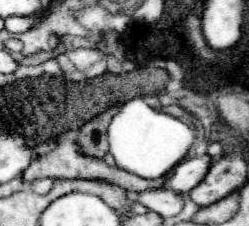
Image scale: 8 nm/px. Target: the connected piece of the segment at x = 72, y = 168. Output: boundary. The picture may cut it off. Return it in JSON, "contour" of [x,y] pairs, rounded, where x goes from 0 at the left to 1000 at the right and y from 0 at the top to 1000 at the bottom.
{"contour":[[[221,619],[221,655],[181,673],[181,681],[157,681],[149,699],[133,699],[133,717],[116,726],[116,743],[92,761],[92,796],[108,805],[133,805],[141,788],[173,788],[173,779],[197,779],[197,788],[414,788],[430,805],[454,805],[454,814],[478,814],[486,832],[502,832],[510,850],[566,850],[566,841],[614,841],[614,832],[639,832],[655,814],[655,788],[622,788],[622,796],[590,796],[590,788],[558,788],[478,735],[446,743],[430,735],[422,708],[406,699],[382,699],[382,690],[349,690],[317,664],[309,628],[277,628],[277,619]]]}

